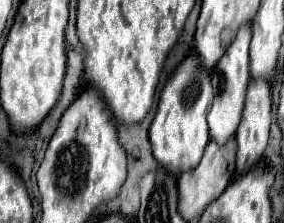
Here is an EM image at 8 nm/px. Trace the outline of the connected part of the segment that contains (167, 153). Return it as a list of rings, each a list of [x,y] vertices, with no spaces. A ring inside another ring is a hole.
[[[188,56],[166,82],[160,94],[154,122],[150,126],[150,142],[152,142],[154,158],[166,172],[178,176],[198,166],[204,154],[204,148],[210,140],[206,114],[208,114],[212,98],[214,94],[212,94],[212,84],[210,84],[210,72],[200,66],[196,56]]]

